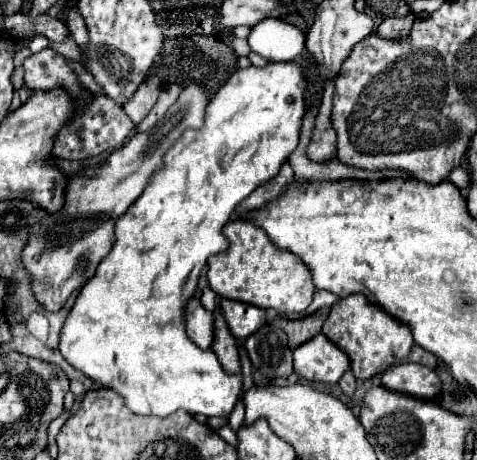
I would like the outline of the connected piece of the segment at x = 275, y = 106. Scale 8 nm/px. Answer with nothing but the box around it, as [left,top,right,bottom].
[60,63,304,417]

